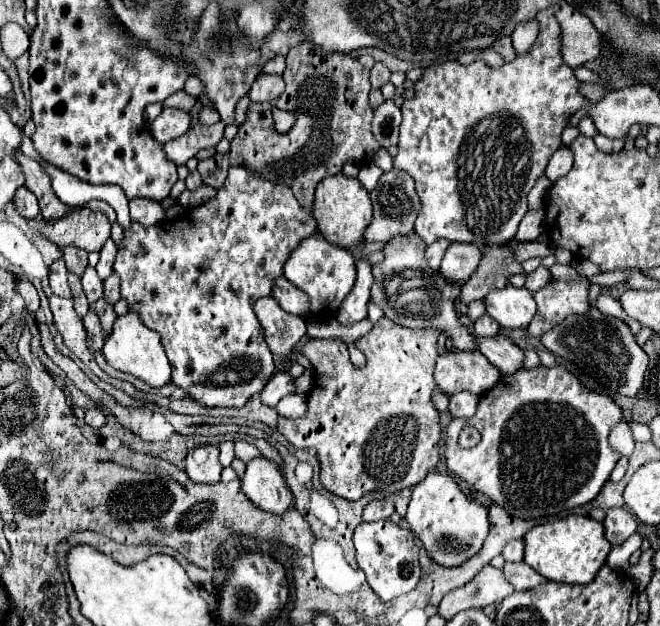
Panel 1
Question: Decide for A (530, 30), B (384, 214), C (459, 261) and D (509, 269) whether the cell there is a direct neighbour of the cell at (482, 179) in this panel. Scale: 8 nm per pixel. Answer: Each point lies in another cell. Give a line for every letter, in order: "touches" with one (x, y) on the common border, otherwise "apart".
A: touches (533, 41)
B: touches (416, 193)
C: touches (466, 243)
D: touches (494, 244)

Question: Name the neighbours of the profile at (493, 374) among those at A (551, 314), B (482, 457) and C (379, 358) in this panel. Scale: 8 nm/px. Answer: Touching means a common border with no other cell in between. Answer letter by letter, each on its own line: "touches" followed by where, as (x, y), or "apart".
A: apart
B: touches (492, 388)
C: touches (433, 372)

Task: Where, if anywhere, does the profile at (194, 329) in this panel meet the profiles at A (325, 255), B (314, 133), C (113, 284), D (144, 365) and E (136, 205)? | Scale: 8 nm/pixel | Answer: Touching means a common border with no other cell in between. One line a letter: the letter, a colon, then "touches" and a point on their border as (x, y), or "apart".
A: touches (294, 250)
B: touches (267, 180)
C: touches (120, 282)
D: touches (160, 340)
E: touches (147, 226)

